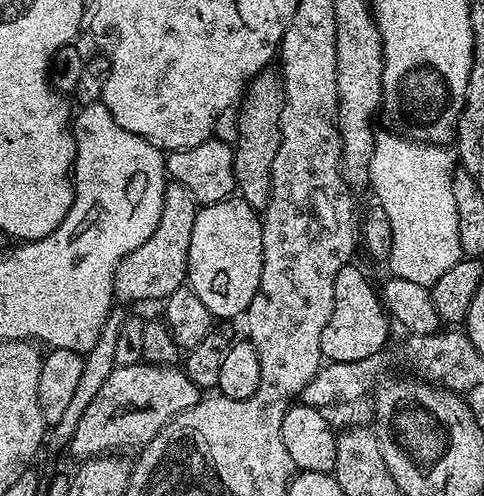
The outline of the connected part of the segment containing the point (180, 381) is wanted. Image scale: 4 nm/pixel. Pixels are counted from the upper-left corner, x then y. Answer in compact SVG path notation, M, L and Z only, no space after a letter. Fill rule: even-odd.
M117 365L110 379L102 383L98 395L90 399L82 419L78 419L70 453L76 459L87 459L124 451L120 449L139 450L149 445L174 415L194 407L201 399L202 389L176 365Z

